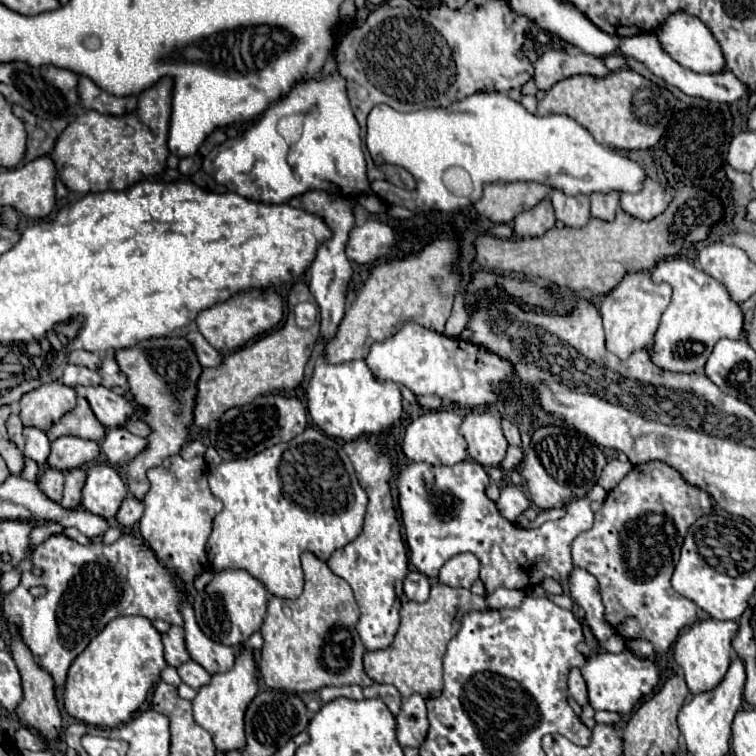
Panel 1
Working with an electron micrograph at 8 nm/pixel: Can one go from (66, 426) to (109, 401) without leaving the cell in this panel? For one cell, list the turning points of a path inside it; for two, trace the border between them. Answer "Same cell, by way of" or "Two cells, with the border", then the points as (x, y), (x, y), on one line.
Two cells, with the border (77, 396), (83, 397), (88, 401), (94, 415), (96, 415), (96, 419), (107, 428)

